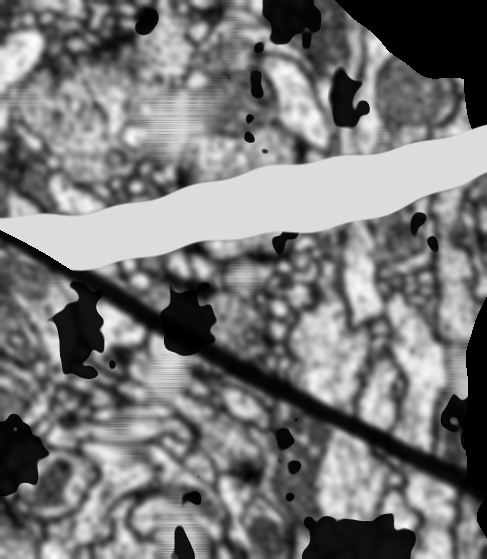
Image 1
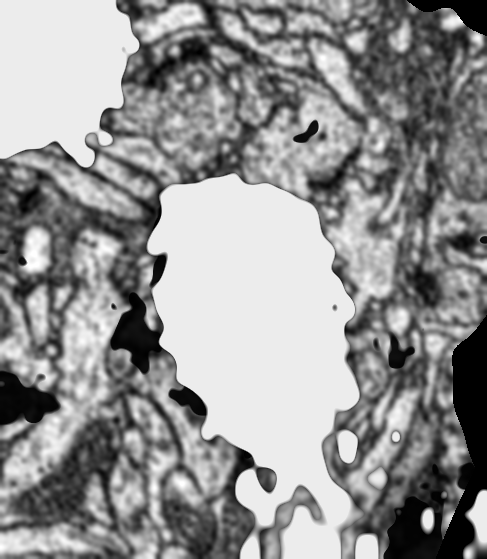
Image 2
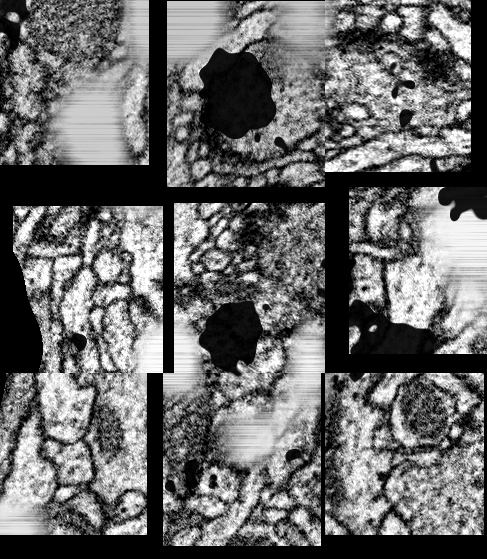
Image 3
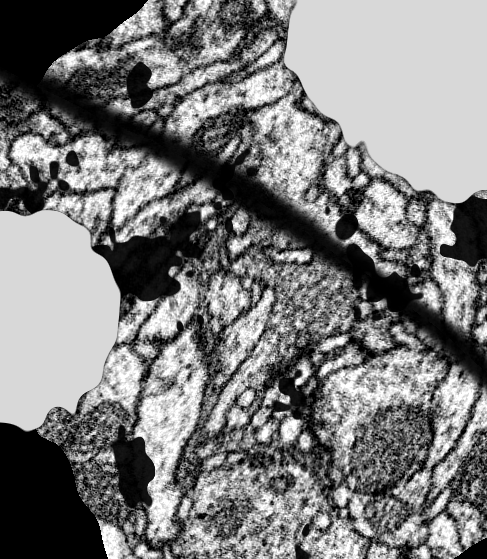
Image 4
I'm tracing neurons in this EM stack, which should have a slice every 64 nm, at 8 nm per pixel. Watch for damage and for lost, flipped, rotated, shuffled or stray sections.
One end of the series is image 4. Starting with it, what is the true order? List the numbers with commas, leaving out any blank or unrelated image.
4, 1, 3, 2

